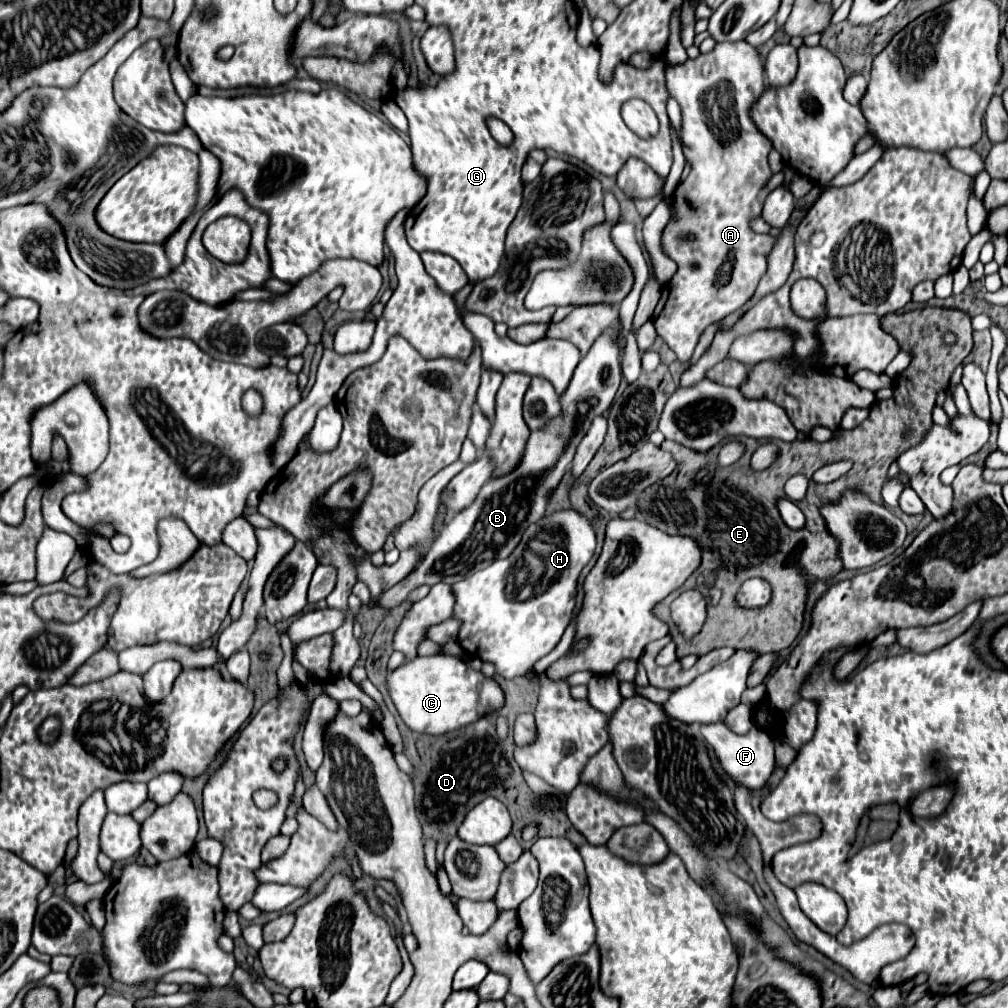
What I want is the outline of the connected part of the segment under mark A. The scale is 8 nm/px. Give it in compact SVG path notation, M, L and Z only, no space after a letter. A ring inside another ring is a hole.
M745 40L741 42L719 42L707 54L699 54L697 58L689 58L683 64L665 66L665 86L669 94L681 106L681 140L685 160L691 164L689 176L677 186L673 216L663 232L663 252L677 264L677 272L667 282L667 292L659 298L657 308L653 312L653 324L657 336L677 354L679 362L687 362L693 354L693 348L703 334L703 330L725 318L729 312L741 308L745 300L755 292L761 276L767 270L767 258L775 246L775 236L757 234L751 228L751 220L761 216L761 192L771 180L771 170L767 156L773 150L773 144L765 134L755 126L749 116L749 110L765 92L763 80L763 60L757 50L749 46ZM693 232L695 240L683 240L685 234ZM689 264L697 264L697 270L689 274ZM735 272L755 272L755 276L735 276Z

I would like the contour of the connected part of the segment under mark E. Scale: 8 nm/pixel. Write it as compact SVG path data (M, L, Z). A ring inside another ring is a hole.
M923 308L905 314L883 316L881 328L897 340L901 350L911 352L913 360L905 372L893 380L893 398L875 402L861 426L853 430L837 428L833 438L827 442L815 442L811 438L781 442L781 454L777 462L763 472L755 472L749 466L751 454L761 446L757 438L743 436L741 442L747 444L747 452L739 462L725 468L717 464L721 444L707 452L697 452L669 440L661 444L665 450L677 456L677 472L653 484L653 488L647 488L639 496L637 506L641 510L641 520L669 534L693 536L701 546L703 562L697 572L693 572L693 576L681 586L683 590L707 592L711 586L723 590L719 604L707 606L707 620L701 632L691 640L687 640L677 630L669 614L669 604L681 594L681 590L675 590L657 606L655 612L669 624L679 658L687 654L701 656L721 646L731 646L735 650L753 648L759 654L789 648L803 628L809 586L815 580L833 578L843 570L843 562L839 558L839 540L829 534L819 508L825 504L837 504L837 500L841 500L847 490L863 492L869 500L883 504L881 488L889 480L889 466L901 456L901 452L913 446L915 436L925 440L929 428L933 426L931 412L935 408L937 392L949 386L949 378L955 370L955 354L967 354L967 348L973 344L971 318L961 310ZM947 330L955 332L959 338L951 348L941 346L941 336ZM905 430L913 430L913 434L903 438ZM839 460L853 462L853 468L845 476L831 484L815 484L811 480L815 470ZM795 474L805 474L809 478L807 496L799 506L807 516L803 530L787 528L777 510L777 500L785 498L783 486ZM749 578L763 578L771 584L771 602L765 608L741 608L737 604L739 588Z

